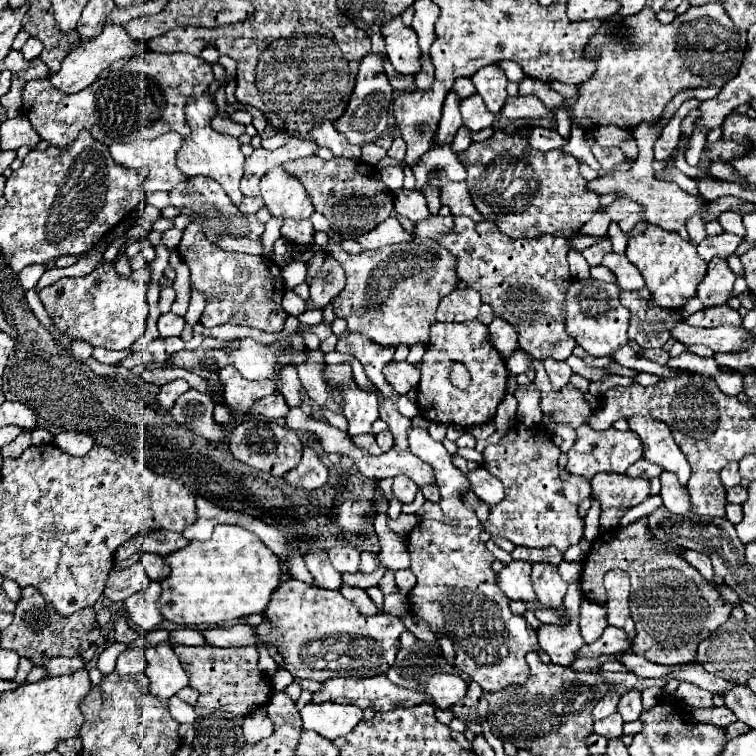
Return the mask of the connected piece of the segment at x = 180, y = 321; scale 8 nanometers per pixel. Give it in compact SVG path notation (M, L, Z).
M172 311L160 315L160 319L158 319L158 331L160 331L162 337L176 337L176 335L180 335L184 325L186 325L184 317L174 315Z

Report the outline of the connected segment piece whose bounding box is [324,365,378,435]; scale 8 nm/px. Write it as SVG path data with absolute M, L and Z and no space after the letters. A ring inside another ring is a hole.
M326 365L324 375L332 381L344 401L344 417L348 419L348 433L372 433L372 423L378 419L378 399L372 393L360 391L352 377L350 365Z

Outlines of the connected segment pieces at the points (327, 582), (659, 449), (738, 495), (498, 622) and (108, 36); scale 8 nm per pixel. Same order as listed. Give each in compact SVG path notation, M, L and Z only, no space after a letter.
M310 551L304 557L304 561L318 587L322 587L322 589L340 589L342 587L342 575L336 573L336 569L330 565L326 551Z
M630 417L628 425L642 439L644 459L660 465L664 471L674 473L680 479L680 485L686 487L690 479L690 465L680 447L676 445L668 425L648 417Z
M736 485L736 487L732 487L732 489L726 491L728 503L742 503L746 497L748 497L748 491L744 487L740 487L740 485Z
M410 427L408 429L408 441L410 441L410 451L420 457L422 461L430 463L436 469L436 475L440 477L440 507L448 519L454 519L456 525L448 525L442 521L420 521L410 535L406 537L408 543L408 553L412 559L410 571L416 575L418 583L408 595L408 605L410 613L424 619L430 629L442 631L452 643L454 643L454 665L468 673L472 681L476 681L484 691L500 691L508 685L524 683L528 679L528 663L526 663L526 653L534 649L536 645L536 631L526 623L524 617L514 615L510 611L510 599L504 597L504 593L498 587L498 573L494 573L492 563L494 555L488 551L486 543L480 541L480 533L484 531L476 513L460 503L460 487L468 487L468 479L464 477L462 471L458 471L452 463L452 455L444 449L442 443L434 441L428 435L428 429L418 429Z
M104 25L104 29L102 29L100 35L96 35L96 37L90 39L90 41L82 41L80 47L76 47L72 53L68 53L66 59L62 61L60 71L58 71L58 73L52 73L48 79L50 79L50 83L52 83L56 89L60 89L62 93L76 93L76 91L80 91L80 89L92 85L92 83L98 79L98 75L102 73L102 69L110 67L116 59L140 55L140 53L144 53L144 51L146 51L146 47L136 49L134 39L130 39L128 33L124 33L122 25Z

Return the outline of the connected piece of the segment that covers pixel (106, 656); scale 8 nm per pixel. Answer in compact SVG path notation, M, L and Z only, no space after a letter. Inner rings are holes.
M114 641L108 649L102 651L102 655L100 655L100 659L98 659L98 669L100 669L104 675L106 675L106 673L112 673L112 671L114 671L114 663L116 663L118 655L120 655L124 649L126 649L124 643Z

